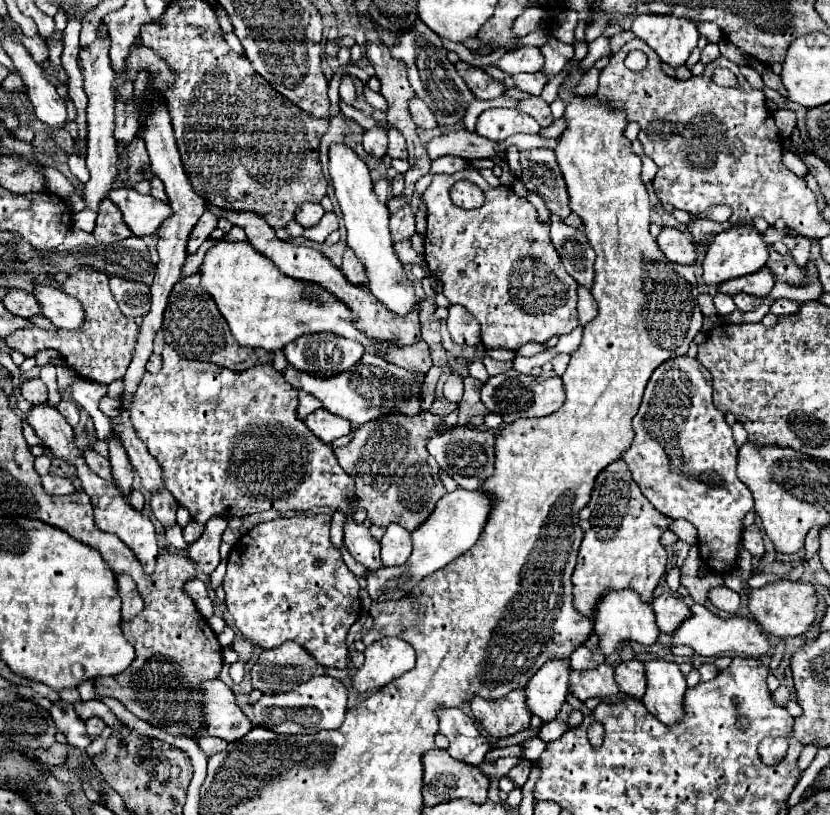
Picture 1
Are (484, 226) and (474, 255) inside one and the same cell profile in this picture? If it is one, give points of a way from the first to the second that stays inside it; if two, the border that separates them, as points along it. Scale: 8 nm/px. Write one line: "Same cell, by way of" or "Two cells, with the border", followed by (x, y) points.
Same cell, by way of (478, 233), (470, 233), (468, 250)

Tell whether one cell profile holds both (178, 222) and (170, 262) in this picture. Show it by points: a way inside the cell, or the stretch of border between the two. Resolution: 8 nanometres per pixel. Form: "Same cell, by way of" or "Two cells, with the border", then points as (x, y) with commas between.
Same cell, by way of (172, 241)

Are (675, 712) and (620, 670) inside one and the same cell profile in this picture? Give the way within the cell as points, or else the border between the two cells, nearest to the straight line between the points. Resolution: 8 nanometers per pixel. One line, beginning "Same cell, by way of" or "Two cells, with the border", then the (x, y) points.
Two cells, with the border (641, 699), (644, 697), (647, 686), (644, 662)

